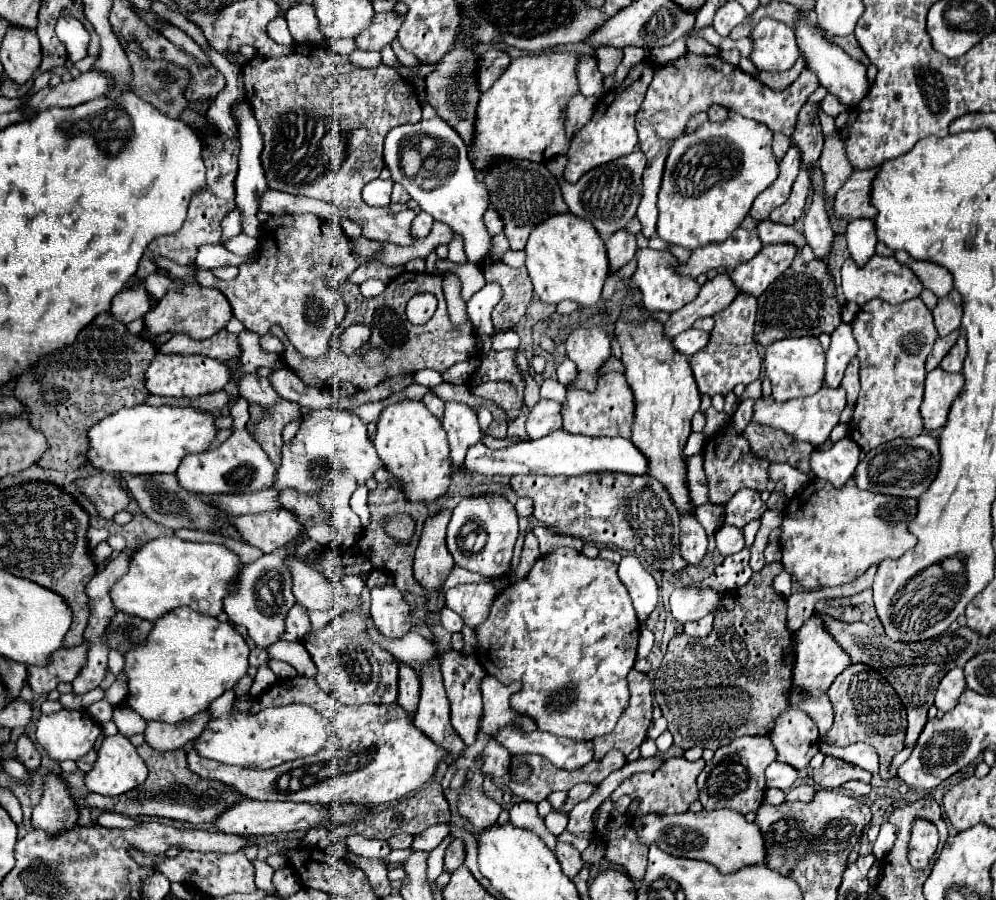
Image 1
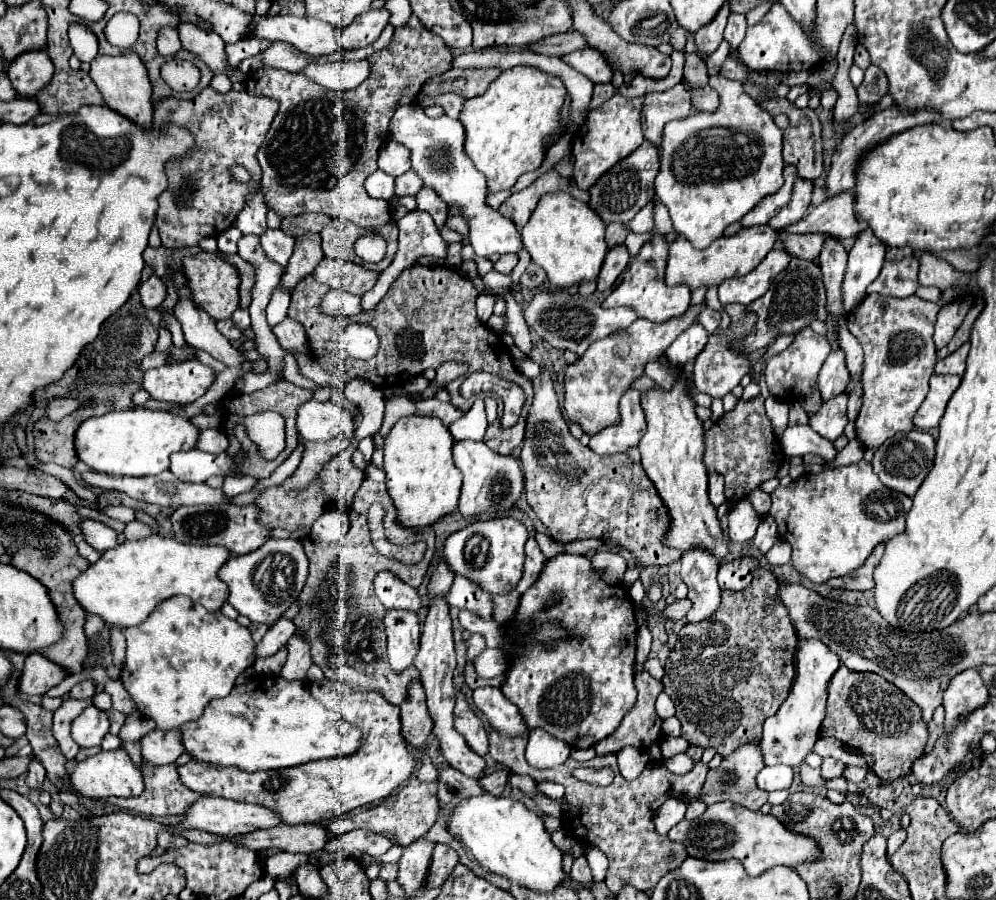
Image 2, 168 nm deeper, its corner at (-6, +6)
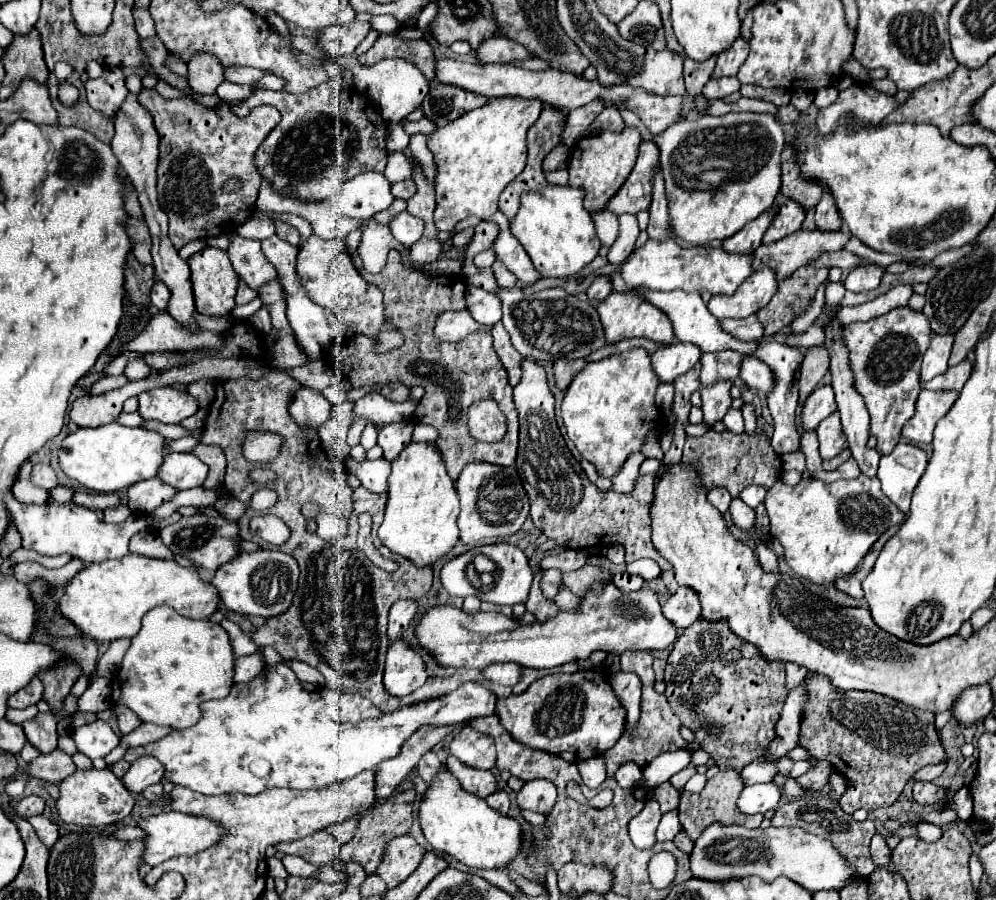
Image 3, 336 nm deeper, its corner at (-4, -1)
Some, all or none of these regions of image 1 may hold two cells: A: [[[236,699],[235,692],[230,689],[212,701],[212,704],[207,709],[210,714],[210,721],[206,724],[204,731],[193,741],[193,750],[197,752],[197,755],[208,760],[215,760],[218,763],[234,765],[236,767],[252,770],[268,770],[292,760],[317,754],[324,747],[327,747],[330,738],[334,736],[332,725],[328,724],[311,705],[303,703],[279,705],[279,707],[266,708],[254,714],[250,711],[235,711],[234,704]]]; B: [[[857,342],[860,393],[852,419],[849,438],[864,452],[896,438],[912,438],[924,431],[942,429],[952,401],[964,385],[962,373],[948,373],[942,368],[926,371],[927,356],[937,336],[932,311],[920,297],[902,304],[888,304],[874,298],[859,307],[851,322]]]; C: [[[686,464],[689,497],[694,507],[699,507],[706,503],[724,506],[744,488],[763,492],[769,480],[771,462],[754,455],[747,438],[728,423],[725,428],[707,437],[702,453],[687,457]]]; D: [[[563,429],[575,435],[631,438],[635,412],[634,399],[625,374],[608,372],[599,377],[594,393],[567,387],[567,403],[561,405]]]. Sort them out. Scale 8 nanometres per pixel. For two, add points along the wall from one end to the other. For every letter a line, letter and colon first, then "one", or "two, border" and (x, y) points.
A: one
B: two, border (927, 371), (924, 378), (924, 391), (919, 405), (919, 413), (924, 430)
C: two, border (702, 453), (702, 469), (707, 482), (709, 502)
D: one

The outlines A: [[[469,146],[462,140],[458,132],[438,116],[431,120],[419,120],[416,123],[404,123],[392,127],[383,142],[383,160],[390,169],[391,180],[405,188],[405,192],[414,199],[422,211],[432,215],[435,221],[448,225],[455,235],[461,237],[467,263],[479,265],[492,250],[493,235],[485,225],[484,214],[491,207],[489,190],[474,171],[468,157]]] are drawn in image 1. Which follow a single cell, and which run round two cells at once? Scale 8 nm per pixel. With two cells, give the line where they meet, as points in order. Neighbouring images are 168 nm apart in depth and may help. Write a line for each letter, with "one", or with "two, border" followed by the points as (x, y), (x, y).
A: one

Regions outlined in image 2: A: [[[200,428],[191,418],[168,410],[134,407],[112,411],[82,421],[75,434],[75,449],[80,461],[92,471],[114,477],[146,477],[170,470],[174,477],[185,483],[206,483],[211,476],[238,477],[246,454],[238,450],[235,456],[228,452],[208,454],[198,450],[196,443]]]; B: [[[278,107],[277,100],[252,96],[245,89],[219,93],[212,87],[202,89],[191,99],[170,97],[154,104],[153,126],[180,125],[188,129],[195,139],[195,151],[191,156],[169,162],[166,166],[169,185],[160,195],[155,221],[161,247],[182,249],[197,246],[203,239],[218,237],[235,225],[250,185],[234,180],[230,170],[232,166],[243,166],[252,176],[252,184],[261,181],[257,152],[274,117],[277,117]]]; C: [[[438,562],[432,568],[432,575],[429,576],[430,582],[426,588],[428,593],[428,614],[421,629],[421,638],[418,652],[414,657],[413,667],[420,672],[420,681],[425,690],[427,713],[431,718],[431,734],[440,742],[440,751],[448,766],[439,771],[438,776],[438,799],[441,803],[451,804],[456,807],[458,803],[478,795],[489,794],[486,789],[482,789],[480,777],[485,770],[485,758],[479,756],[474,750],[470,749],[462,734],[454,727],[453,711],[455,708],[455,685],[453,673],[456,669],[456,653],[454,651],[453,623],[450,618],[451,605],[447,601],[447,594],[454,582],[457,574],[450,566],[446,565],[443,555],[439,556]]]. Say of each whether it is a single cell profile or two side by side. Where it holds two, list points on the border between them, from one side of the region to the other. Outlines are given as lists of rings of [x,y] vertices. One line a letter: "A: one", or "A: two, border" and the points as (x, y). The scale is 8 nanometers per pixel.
A: two, border (195, 448), (176, 451), (169, 458), (169, 469)
B: one
C: two, border (448, 765), (459, 769), (466, 776), (473, 776), (478, 779)

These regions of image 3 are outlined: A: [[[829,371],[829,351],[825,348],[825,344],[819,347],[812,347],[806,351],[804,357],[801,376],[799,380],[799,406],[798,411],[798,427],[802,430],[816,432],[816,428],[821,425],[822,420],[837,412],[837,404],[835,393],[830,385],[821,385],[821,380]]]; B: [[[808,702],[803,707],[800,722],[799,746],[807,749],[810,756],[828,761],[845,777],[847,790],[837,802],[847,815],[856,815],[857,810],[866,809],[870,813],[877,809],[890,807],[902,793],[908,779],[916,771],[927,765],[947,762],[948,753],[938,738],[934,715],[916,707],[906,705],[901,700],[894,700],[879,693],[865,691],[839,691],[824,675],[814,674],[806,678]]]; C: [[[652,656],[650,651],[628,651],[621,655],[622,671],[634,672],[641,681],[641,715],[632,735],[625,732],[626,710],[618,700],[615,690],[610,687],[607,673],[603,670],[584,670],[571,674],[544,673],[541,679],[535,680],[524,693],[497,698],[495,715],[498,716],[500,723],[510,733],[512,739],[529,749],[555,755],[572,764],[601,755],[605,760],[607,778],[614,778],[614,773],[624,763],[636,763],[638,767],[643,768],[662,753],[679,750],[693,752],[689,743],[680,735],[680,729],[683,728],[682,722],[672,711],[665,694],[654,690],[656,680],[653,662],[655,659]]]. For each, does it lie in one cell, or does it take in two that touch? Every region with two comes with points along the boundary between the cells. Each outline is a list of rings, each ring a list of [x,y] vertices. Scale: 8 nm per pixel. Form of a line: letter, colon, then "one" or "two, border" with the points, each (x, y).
A: two, border (820, 385), (807, 397), (800, 407)
B: one
C: two, border (625, 732), (612, 745), (601, 756)

